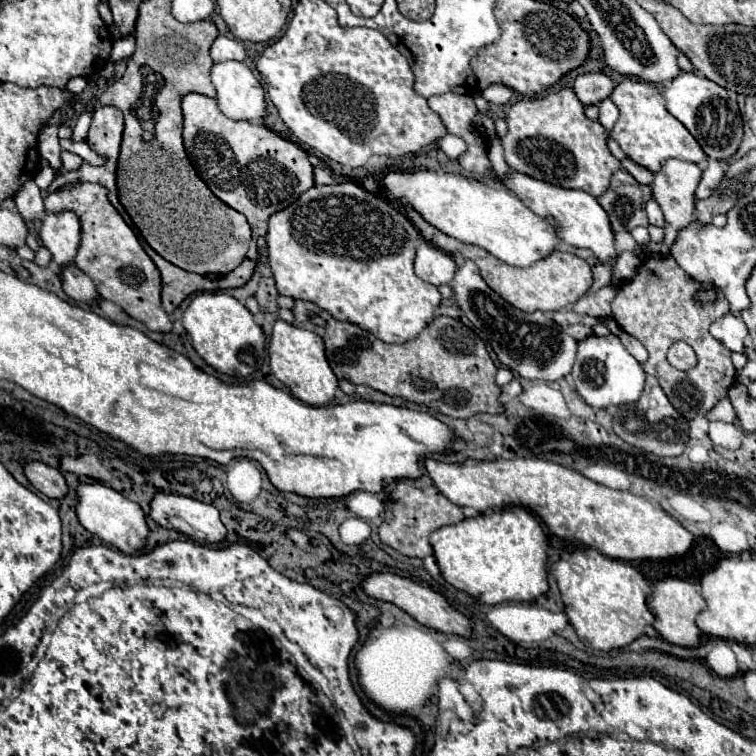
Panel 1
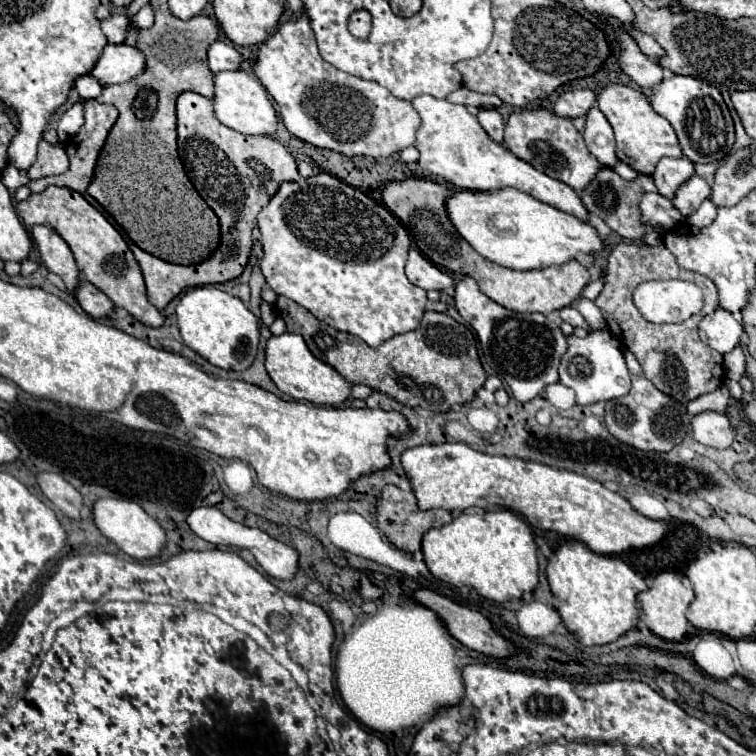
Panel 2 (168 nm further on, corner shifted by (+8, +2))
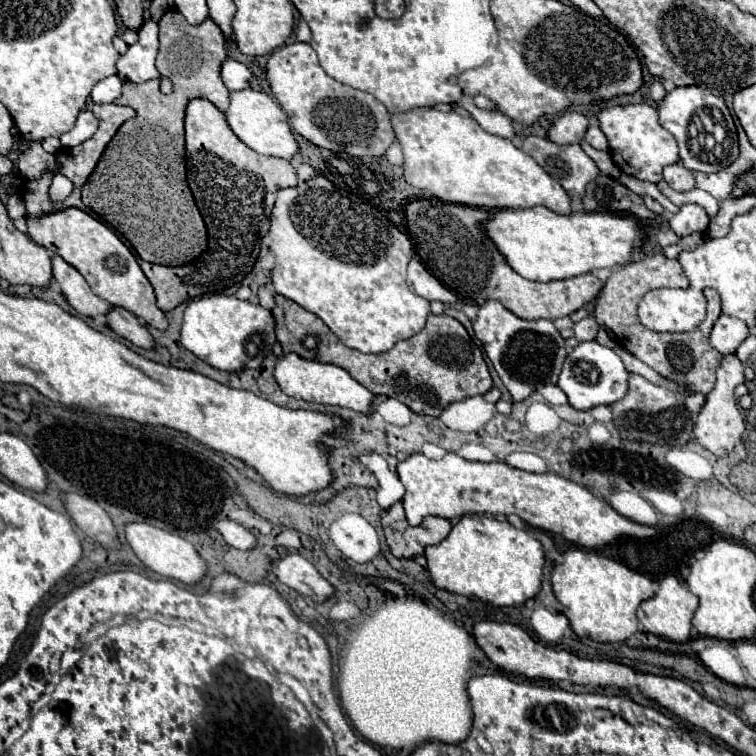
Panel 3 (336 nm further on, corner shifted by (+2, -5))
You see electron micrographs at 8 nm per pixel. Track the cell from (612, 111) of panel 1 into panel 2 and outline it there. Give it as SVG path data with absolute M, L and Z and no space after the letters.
M592 107L586 113L584 139L586 139L586 147L600 161L600 165L604 165L604 167L616 165L618 159L614 155L614 149L616 149L614 133L610 129L610 123L606 121L606 117L602 115L602 111L598 107Z

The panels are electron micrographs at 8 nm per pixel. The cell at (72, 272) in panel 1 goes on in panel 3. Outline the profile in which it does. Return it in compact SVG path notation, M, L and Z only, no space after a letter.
M112 306L110 312L106 314L106 322L118 336L130 340L132 344L142 346L142 348L152 348L154 346L154 340L148 334L146 326L138 324L138 320L132 312L128 312L120 306Z

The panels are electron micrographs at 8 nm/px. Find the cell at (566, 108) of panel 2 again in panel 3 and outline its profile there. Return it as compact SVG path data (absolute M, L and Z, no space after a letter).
M564 112L552 126L548 138L556 144L580 144L588 128L588 118L582 112Z

